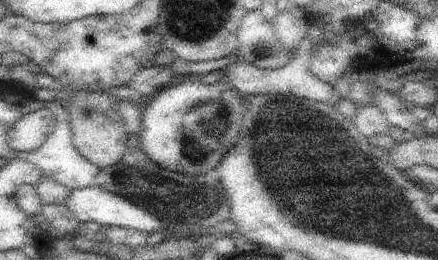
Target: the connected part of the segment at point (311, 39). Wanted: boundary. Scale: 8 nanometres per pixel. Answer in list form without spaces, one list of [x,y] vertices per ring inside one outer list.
[[[311,22],[312,30],[305,32],[301,43],[298,45],[298,52],[296,58],[288,63],[285,67],[279,69],[266,70],[265,68],[258,68],[245,60],[235,60],[223,69],[221,80],[229,82],[231,87],[234,87],[241,95],[257,95],[257,94],[297,94],[307,99],[317,100],[323,103],[330,103],[332,106],[337,107],[341,98],[333,91],[333,86],[330,83],[324,82],[322,79],[317,79],[314,73],[309,69],[312,49],[314,48],[318,35],[314,31],[317,23]]]

